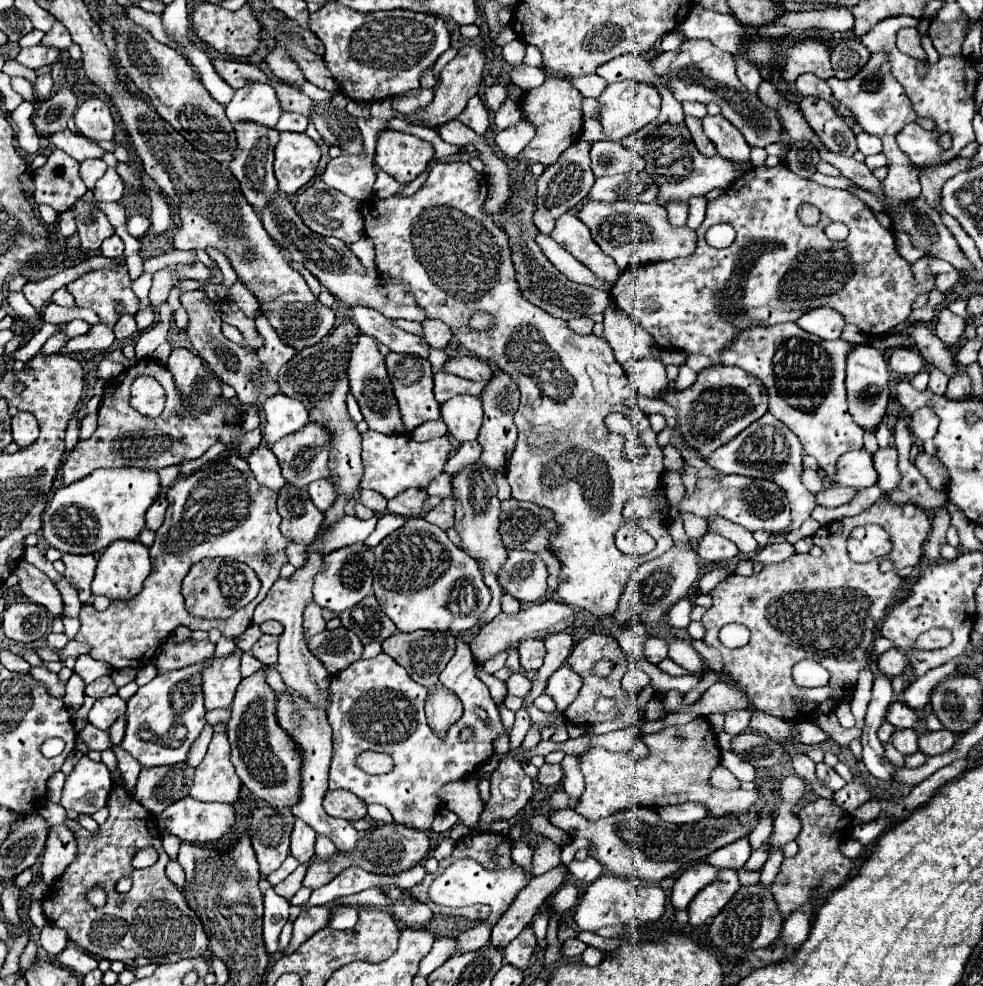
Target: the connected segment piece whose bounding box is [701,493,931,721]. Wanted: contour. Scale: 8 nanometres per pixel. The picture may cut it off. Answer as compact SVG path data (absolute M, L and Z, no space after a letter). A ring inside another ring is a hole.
M883 493L863 513L859 513L855 517L847 517L841 523L823 525L813 535L815 545L819 545L823 549L821 557L811 557L809 553L793 555L793 557L785 559L783 563L765 565L761 573L755 573L751 577L729 575L725 581L721 581L713 591L709 591L709 595L713 597L713 607L707 609L707 613L701 619L707 629L707 635L703 641L721 651L725 671L731 677L733 685L737 685L753 701L753 705L759 711L781 717L781 719L797 719L799 721L799 719L803 719L803 713L799 709L801 703L795 699L795 693L793 693L795 683L791 677L791 665L795 665L803 659L817 659L817 661L821 661L825 657L839 659L841 661L841 691L855 687L859 671L863 667L869 667L867 657L869 657L869 649L873 645L873 631L877 631L887 609L895 601L901 599L903 579L897 577L897 569L919 563L919 559L923 555L923 543L929 537L929 529L931 529L931 523L927 519L927 513L921 507L913 507L909 503L907 505L891 503L891 499L887 499L887 493ZM867 523L877 523L891 535L893 551L887 555L887 559L893 563L893 569L887 573L881 573L881 569L879 569L881 559L875 559L871 563L853 563L847 555L847 549L845 549L847 533L853 527L867 525ZM727 623L743 623L751 631L751 639L745 647L727 649L721 645L721 641L717 639L717 633Z

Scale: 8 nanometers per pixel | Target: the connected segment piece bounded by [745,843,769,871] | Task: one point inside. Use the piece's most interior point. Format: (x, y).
(758, 858)

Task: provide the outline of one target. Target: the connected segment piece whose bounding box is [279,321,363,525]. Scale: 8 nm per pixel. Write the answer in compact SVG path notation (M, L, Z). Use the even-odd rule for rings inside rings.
M345 321L337 329L333 329L325 339L321 339L319 345L299 351L291 361L287 361L279 369L279 385L281 385L283 395L287 395L291 399L299 399L307 407L311 421L325 425L333 431L333 439L331 439L333 451L331 451L331 459L329 459L329 469L331 469L329 481L337 487L339 499L325 513L325 525L345 517L343 507L347 503L347 497L357 497L357 493L359 493L357 485L359 485L359 479L363 473L361 435L357 433L357 427L347 417L347 409L345 409L345 397L349 393L347 359L349 359L349 351L351 351L351 339L357 335L359 335L359 329L351 321Z

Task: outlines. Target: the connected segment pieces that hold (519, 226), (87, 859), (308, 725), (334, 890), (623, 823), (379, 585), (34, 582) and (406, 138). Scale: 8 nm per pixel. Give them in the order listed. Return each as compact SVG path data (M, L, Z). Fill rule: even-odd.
M513 185L511 199L507 201L505 209L497 215L497 223L503 225L503 231L509 235L509 245L513 251L513 263L517 269L517 283L527 299L531 299L533 305L541 307L553 317L559 319L577 319L577 317L591 317L595 313L603 313L613 301L607 291L599 291L589 285L579 285L569 281L565 275L555 271L555 267L549 263L549 259L541 253L541 249L535 243L535 231L537 227L533 225L533 213L535 213L535 203L533 195L523 187L523 185Z
M113 771L113 789L107 799L107 809L109 819L107 823L99 825L95 833L89 833L77 821L65 821L65 809L60 804L48 801L39 809L38 814L43 815L50 825L65 823L73 831L79 847L77 859L59 879L55 879L55 883L49 885L41 901L47 921L65 929L69 939L83 951L99 959L121 961L129 967L147 963L163 965L185 957L203 957L209 947L207 935L199 917L187 905L183 893L165 877L169 855L161 845L161 833L153 821L155 817L147 813L143 805L133 799L133 795L127 795L123 779L119 779L119 771ZM135 815L143 817L139 819ZM145 847L157 847L159 861L153 865L153 869L135 871L131 867L131 859L135 851ZM121 877L133 879L133 887L125 895L115 891ZM131 927L141 927L141 933L139 929Z
M277 693L277 705L275 715L279 719L279 725L295 739L301 755L303 755L303 767L301 767L301 799L291 807L293 815L303 819L307 825L311 825L319 835L327 835L337 849L351 851L357 843L357 831L351 823L329 817L325 809L321 807L321 801L327 793L327 779L329 779L329 765L331 765L331 753L333 753L333 739L331 739L331 725L327 719L327 711L321 707L315 707L305 697L291 693Z
M415 865L415 875L373 875L367 873L359 867L349 867L345 869L339 877L335 877L331 883L321 887L319 891L313 891L309 901L303 907L289 907L289 921L295 921L301 909L315 907L315 905L327 905L339 897L345 895L355 895L371 887L385 887L385 885L395 885L399 889L409 889L417 883L421 883L425 877L425 869L421 865Z
M633 807L627 811L619 811L615 815L609 815L605 819L585 819L583 815L575 813L573 809L567 811L551 811L549 821L571 833L573 837L585 837L597 847L597 859L599 863L613 875L625 875L625 877L639 877L643 881L659 883L665 877L679 871L685 863L701 861L707 855L711 855L715 849L725 847L729 843L735 843L749 835L749 825L741 823L735 815L723 815L723 817L705 817L691 825L673 825L663 821L655 809L647 807Z
M423 517L407 519L403 527L387 535L373 551L375 597L399 631L467 631L477 625L477 619L491 601L491 591L483 583L479 563L455 547L445 531Z
M21 559L15 573L19 577L19 589L25 597L29 597L29 599L33 599L33 603L45 607L53 617L63 615L61 595L59 595L57 587L53 585L53 581L47 579L47 575L43 575L43 571L39 571L37 567L33 567L31 563Z
M390 129L381 131L377 137L375 163L403 187L419 177L433 157L433 145L419 137Z

